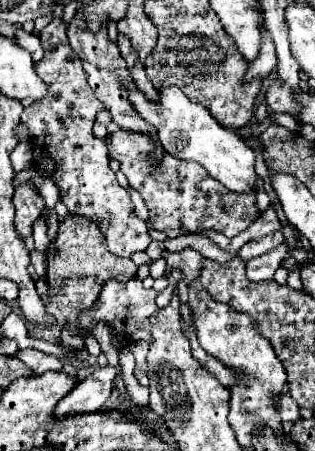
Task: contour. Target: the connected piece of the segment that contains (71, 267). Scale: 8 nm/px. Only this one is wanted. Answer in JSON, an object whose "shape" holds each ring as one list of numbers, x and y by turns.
{"shape":[[68,215,60,223,58,235,46,251,46,283,48,283,48,297,50,297,46,311,56,319,56,323,54,327,34,327,34,331,30,331,28,335,54,343,56,339,60,339,60,335,56,333,62,333,66,325,70,333,76,335,78,333,78,311,86,311,86,307,94,303,100,287,108,279,118,279,118,281,132,279,136,277,136,269,138,267,134,265,132,259,114,257,106,249,104,235,100,233,98,221,86,219,80,215]]}

